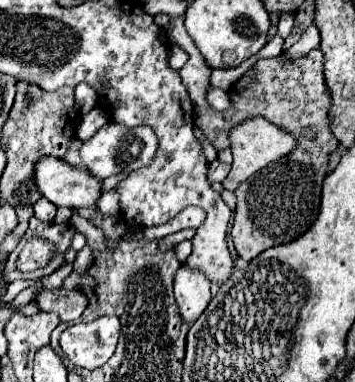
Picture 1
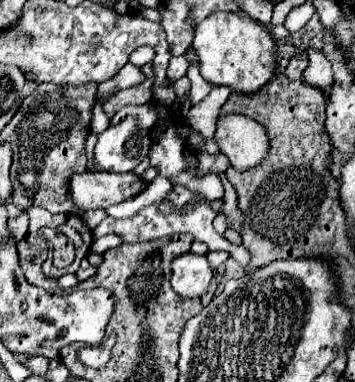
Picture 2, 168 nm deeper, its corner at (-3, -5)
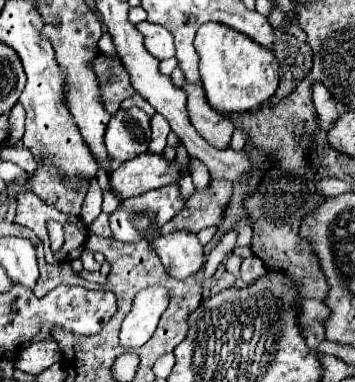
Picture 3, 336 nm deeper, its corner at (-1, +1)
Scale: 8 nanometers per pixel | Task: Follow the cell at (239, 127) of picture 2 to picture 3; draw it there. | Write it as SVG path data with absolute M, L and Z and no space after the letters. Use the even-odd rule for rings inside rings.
M201 82L197 86L183 86L189 94L189 118L197 132L211 142L211 146L225 150L231 146L231 136L233 136L233 124L227 118L227 114L217 112L205 98L205 90Z

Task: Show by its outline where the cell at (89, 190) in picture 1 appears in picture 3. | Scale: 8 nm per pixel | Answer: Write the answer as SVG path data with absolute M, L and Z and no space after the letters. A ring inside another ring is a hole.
M143 152L109 174L109 192L115 192L119 198L131 198L157 186L177 182L179 172L181 166L177 162L167 164L163 154Z

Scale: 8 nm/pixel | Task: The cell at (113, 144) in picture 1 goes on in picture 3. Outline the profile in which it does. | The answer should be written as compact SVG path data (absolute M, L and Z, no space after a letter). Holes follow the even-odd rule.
M139 108L119 110L105 130L105 146L109 158L127 162L141 152L147 152L151 142L149 116Z

